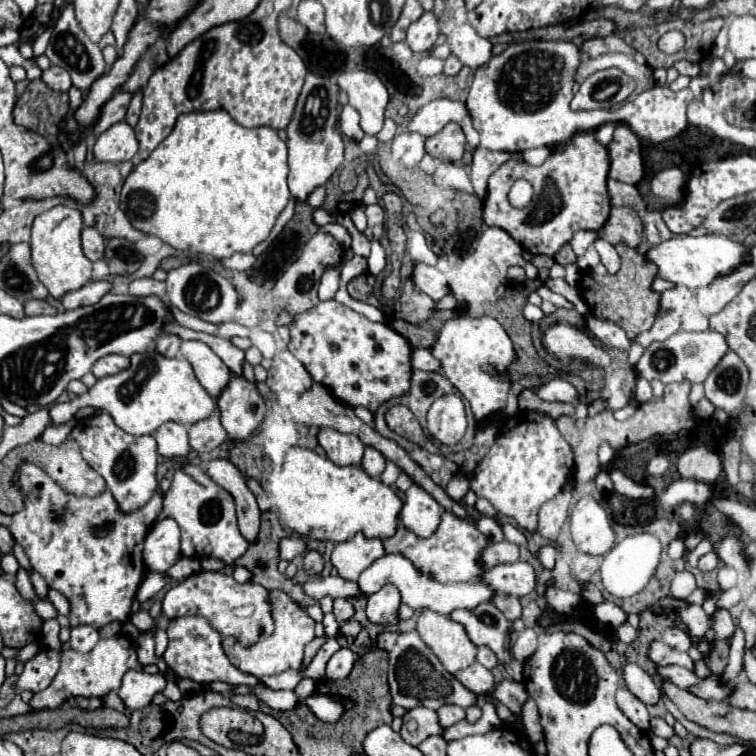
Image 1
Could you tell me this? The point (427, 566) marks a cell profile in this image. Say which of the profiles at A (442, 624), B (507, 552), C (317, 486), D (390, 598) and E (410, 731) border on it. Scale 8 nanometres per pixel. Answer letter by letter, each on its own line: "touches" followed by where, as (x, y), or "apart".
A: apart
B: touches (479, 557)
C: touches (393, 534)
D: apart
E: apart

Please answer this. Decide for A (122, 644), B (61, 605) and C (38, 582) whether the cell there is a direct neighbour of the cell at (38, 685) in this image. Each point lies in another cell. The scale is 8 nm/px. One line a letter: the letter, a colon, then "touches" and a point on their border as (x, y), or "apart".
A: touches (53, 678)
B: apart
C: apart

